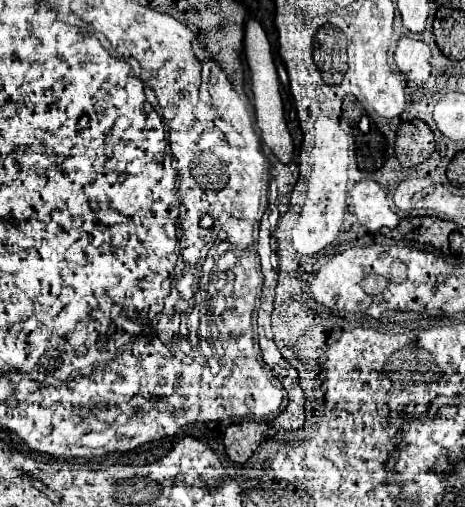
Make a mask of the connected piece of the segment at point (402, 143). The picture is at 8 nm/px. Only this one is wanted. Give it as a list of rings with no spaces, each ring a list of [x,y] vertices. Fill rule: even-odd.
[[[412,119],[404,121],[398,127],[394,151],[402,167],[414,167],[428,161],[430,155],[434,153],[434,147],[436,147],[434,135],[424,121]]]

